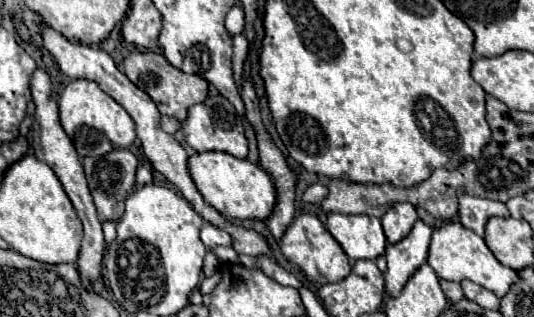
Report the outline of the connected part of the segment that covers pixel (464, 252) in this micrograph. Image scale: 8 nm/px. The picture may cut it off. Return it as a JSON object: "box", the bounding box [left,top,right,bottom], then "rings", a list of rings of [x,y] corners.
{"box":[427,220,515,298],"rings":[[[451,220],[445,222],[441,226],[437,226],[433,230],[431,236],[431,244],[429,244],[429,256],[427,256],[429,266],[435,270],[435,274],[439,278],[445,280],[453,280],[453,282],[461,282],[463,278],[469,278],[481,286],[485,286],[487,290],[495,292],[499,298],[509,290],[509,286],[515,282],[515,270],[503,266],[493,252],[487,248],[485,240],[481,236],[477,236],[475,232],[471,232],[469,228],[465,228],[459,220]]]}

